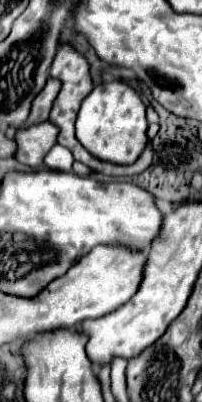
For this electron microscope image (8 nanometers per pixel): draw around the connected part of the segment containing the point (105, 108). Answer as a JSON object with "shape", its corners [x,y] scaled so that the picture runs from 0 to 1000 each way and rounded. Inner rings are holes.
{"shape":[[[614,201],[475,211],[455,231],[406,251],[376,296],[376,341],[436,371],[436,381],[495,400],[574,410],[644,410],[703,386],[733,361],[723,321],[723,261],[683,241],[683,231]]]}

